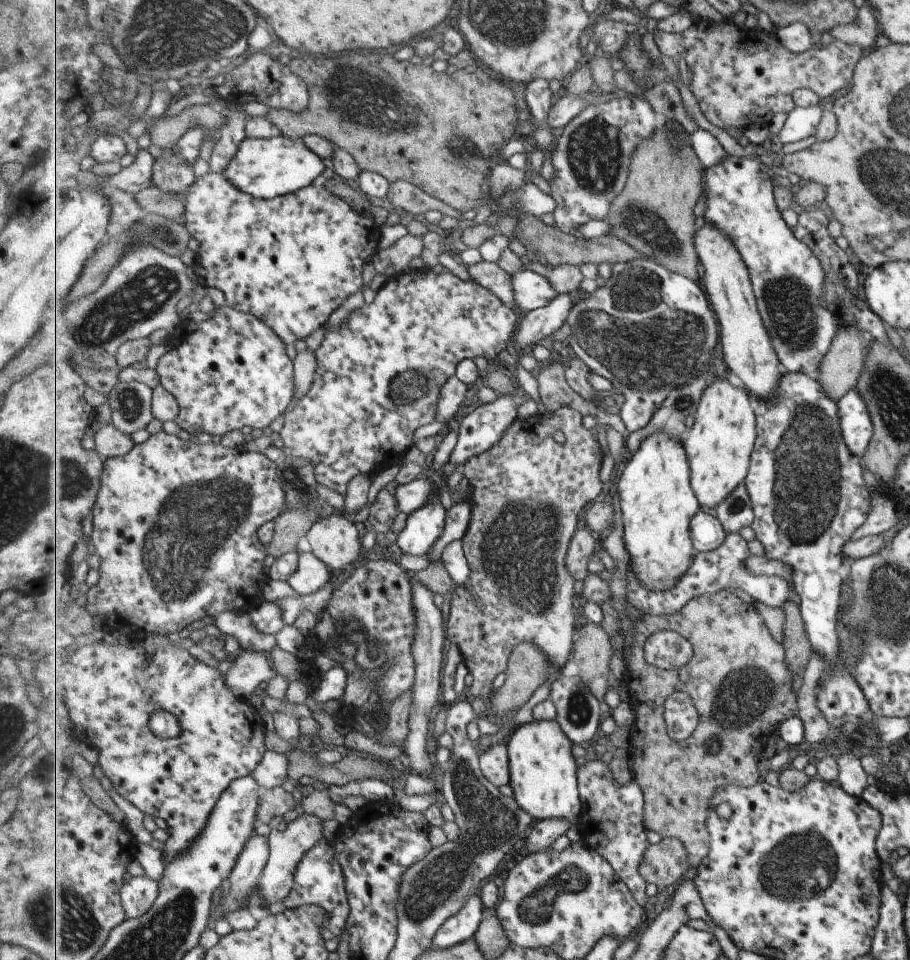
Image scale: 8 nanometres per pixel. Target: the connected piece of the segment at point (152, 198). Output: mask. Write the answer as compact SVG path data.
M153 184L138 192L135 200L146 214L153 212L176 221L184 221L185 195L182 197L177 194L167 194Z

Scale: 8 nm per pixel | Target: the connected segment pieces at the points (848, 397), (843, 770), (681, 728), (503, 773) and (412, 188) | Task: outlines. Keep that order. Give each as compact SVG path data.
M855 388L838 400L840 430L845 446L861 458L872 438L872 418L865 400Z
M841 754L835 758L838 775L835 784L842 787L849 795L860 798L867 786L867 775L861 768L860 759L853 754Z
M683 690L669 694L665 702L664 717L668 735L677 742L687 740L700 725L700 713L693 698Z
M507 743L493 746L485 754L480 754L480 767L496 787L509 785L512 781L512 770Z
M406 178L391 183L388 200L395 206L415 214L427 214L429 210L438 210L443 215L459 217L461 211L449 206L441 199L431 196Z

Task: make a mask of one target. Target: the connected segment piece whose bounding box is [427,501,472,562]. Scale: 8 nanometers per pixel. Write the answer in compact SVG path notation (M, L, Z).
M455 502L448 510L448 520L444 533L440 540L433 548L433 552L429 554L429 562L439 562L444 557L445 548L455 542L455 540L462 540L470 528L472 519L472 504L469 502Z

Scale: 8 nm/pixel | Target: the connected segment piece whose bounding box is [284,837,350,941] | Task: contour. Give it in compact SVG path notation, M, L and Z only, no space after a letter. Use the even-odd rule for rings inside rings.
M324 837L319 840L315 848L305 854L305 860L299 864L295 874L295 884L290 895L284 900L287 909L294 909L303 905L319 905L328 912L328 920L324 924L322 934L325 940L337 941L346 929L350 916L350 900L346 889L344 870L337 860L336 850L332 842Z

